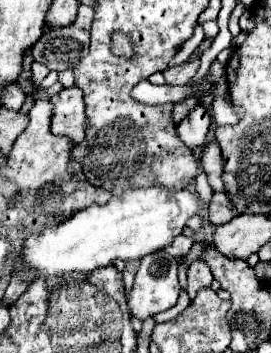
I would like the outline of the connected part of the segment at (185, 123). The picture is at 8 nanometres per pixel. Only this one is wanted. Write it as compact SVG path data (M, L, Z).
M196 105L178 125L178 137L186 143L188 149L200 151L206 145L206 135L210 129L210 113L204 105Z

